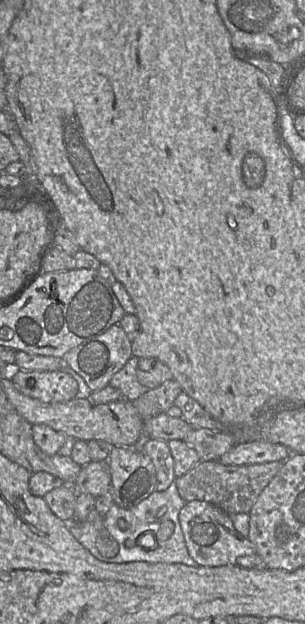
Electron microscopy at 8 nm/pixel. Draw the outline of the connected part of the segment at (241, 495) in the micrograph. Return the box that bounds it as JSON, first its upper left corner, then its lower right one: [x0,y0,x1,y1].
[175,460,284,514]

